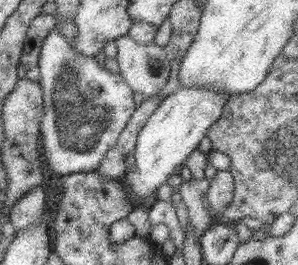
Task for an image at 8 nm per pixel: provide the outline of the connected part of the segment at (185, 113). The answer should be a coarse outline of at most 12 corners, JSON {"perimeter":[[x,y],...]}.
{"perimeter":[[179,87],[138,133],[121,178],[133,203],[157,187],[217,121],[228,96]]}

